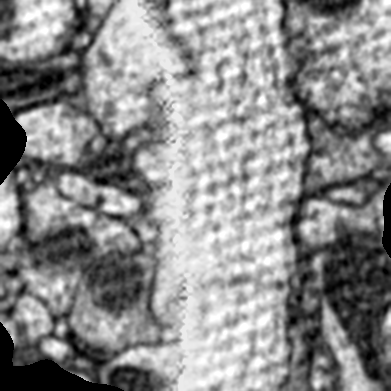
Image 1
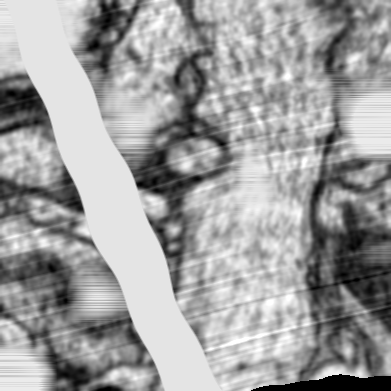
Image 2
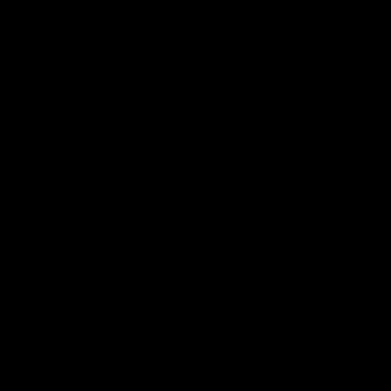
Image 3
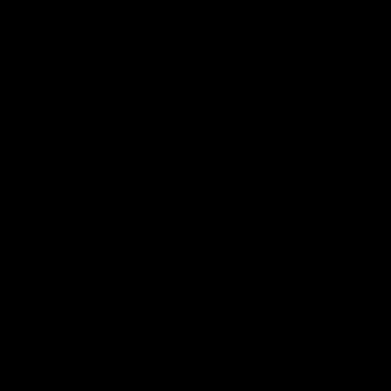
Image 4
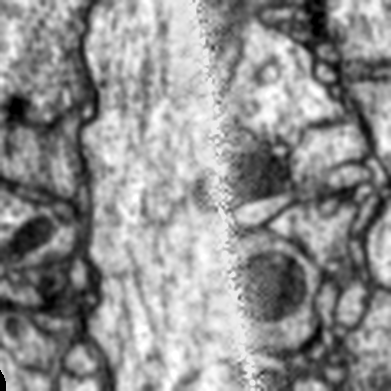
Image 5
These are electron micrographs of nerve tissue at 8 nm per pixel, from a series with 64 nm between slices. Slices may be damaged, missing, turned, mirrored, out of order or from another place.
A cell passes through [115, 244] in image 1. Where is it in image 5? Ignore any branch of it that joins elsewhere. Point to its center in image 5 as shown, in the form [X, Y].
[324, 238]

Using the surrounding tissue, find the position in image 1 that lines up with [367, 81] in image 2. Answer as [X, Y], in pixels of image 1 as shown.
[335, 108]

